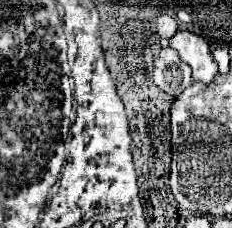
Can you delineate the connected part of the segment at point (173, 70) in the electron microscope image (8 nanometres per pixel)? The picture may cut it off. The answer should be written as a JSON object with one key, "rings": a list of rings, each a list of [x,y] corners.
{"rings":[[[165,51],[167,59],[159,59],[157,65],[153,67],[153,81],[155,85],[165,91],[171,97],[177,97],[185,87],[189,87],[193,83],[191,77],[191,69],[189,65],[185,65],[175,51]]]}

